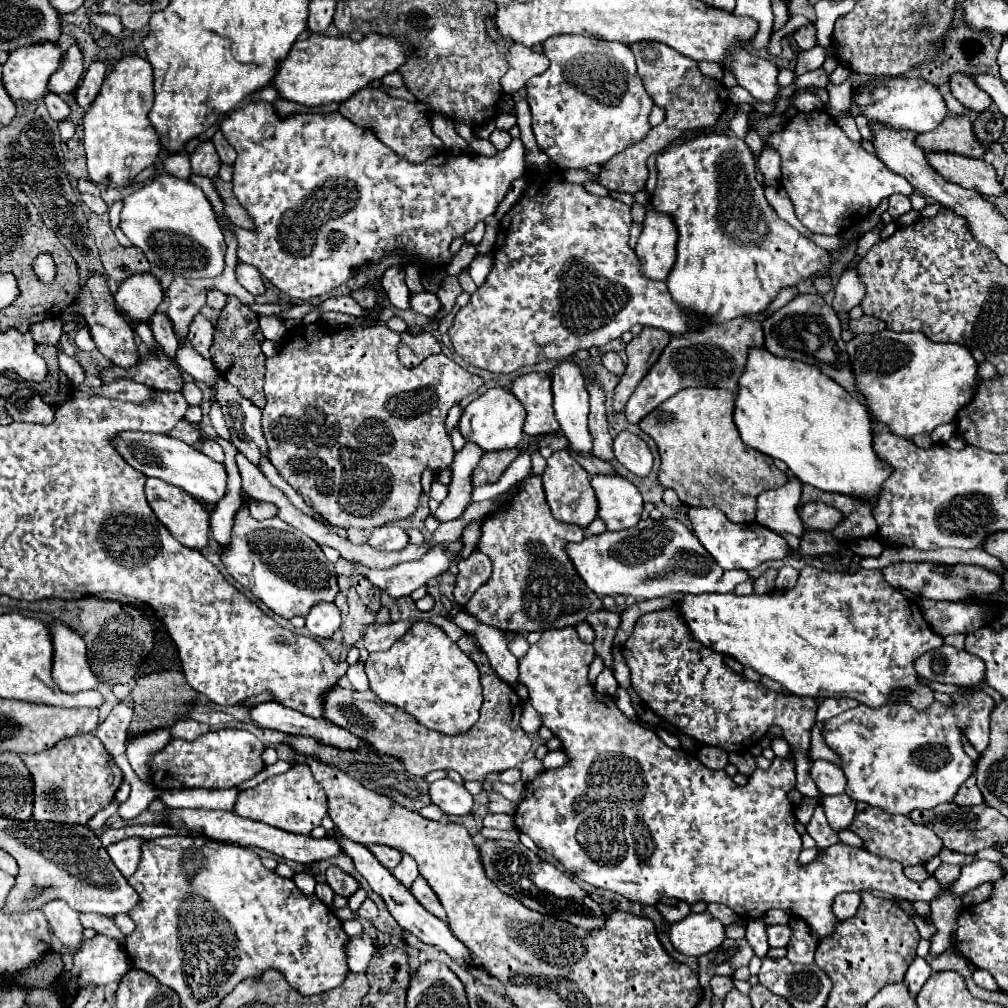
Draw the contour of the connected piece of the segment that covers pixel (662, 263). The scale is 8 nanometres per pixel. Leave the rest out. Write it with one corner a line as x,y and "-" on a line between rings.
648,208
636,246
644,276
650,276
652,280
666,280
676,262
676,242
678,230
672,216

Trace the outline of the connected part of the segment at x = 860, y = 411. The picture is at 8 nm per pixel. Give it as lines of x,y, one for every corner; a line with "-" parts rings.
750,348
748,364
738,386
734,422
744,444
776,460
782,460
804,484
812,484
824,492
846,494
870,504
878,500
886,478
892,474
892,466
886,460
880,460
874,452
872,418
868,408
858,398
848,394
840,384
824,376
818,368
798,360
772,356
766,348

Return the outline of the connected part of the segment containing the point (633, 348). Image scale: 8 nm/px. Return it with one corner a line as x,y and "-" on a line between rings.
646,326
640,332
640,336
636,336
630,344
626,344
628,362
626,362
626,370
624,370
622,378
618,380
618,384
614,388
614,400
612,400
614,412
624,410
630,394
636,390
640,380
648,374
648,370
660,358
668,340
670,340
668,332

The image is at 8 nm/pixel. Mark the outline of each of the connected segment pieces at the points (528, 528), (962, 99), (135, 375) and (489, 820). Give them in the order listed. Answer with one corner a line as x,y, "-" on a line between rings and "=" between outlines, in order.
528,474
512,498
482,520
478,550
492,560
492,576
474,592
464,608
484,624
522,634
582,622
588,614
602,608
602,600
584,588
584,582
568,564
568,556
564,556
564,544
580,542
584,536
582,526
564,524
552,516
542,478
=
954,74
950,78
950,92
952,96
968,110
972,112
984,112
990,108
992,100
988,100
988,94
972,84
972,76
968,74
=
162,348
148,352
132,368
120,368
120,366
112,364
110,368
100,372
102,384
108,384
116,378
130,378
130,380
142,382
154,390
164,390
164,392
180,392
180,388
184,384
184,378
178,372
174,360
168,354
164,354
=
486,814
484,826
498,828
498,830
512,830
514,828
514,816
508,814

